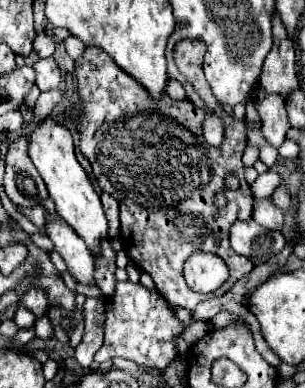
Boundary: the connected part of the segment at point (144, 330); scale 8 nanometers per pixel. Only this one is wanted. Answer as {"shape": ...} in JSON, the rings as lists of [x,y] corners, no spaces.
{"shape":[[[116,283],[114,295],[106,297],[106,321],[104,321],[104,345],[96,353],[96,363],[124,357],[138,365],[150,369],[166,369],[178,355],[174,339],[180,337],[186,329],[176,315],[174,309],[164,301],[158,291],[146,289],[140,283]]]}

